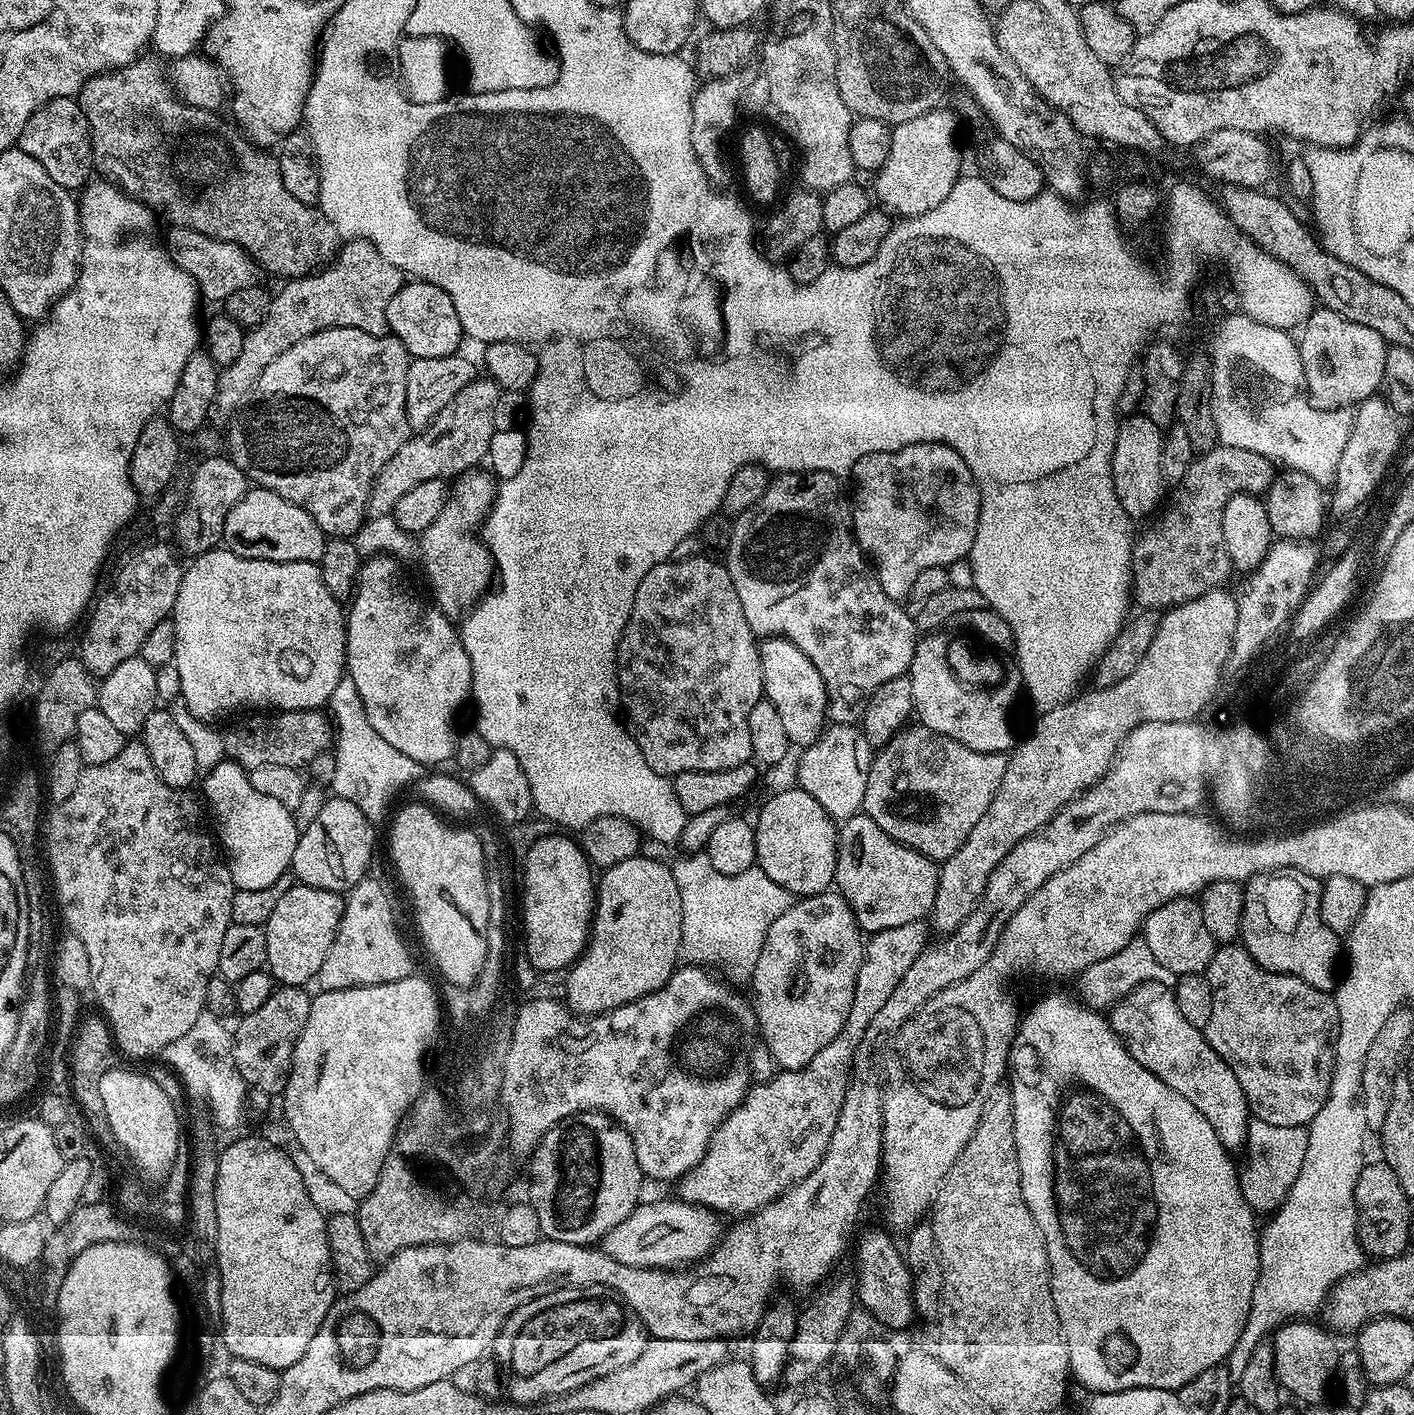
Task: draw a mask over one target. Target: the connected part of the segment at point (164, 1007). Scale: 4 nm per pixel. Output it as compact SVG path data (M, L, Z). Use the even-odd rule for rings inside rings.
M143 742L125 743L123 750L114 758L110 758L110 762L87 765L82 777L75 796L60 809L52 822L52 861L60 883L60 893L65 900L58 912L60 916L64 915L64 920L68 923L67 931L82 938L82 946L86 946L86 954L90 954L91 991L96 992L96 1000L101 1008L99 1011L107 1020L108 1027L112 1029L115 1047L119 1051L121 1048L128 1056L159 1057L164 1048L170 1046L170 1042L178 1042L178 1038L182 1038L182 1034L186 1034L206 1010L206 986L210 978L218 972L218 953L222 951L222 937L232 924L232 899L238 889L232 882L227 863L218 851L217 841L214 836L212 841L211 834L204 829L200 808L191 796L193 793L182 788L166 786L166 782L158 778L158 770L154 770L154 762L150 762L150 754L146 754Z

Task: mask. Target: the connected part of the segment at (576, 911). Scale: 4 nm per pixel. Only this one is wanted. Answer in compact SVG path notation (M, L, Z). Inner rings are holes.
M549 834L534 842L534 846L530 846L530 855L528 855L528 948L533 952L538 970L542 974L554 971L556 964L571 966L577 963L577 957L589 943L590 925L594 920L593 865L584 855L583 847L568 837L571 835L556 835L560 836Z

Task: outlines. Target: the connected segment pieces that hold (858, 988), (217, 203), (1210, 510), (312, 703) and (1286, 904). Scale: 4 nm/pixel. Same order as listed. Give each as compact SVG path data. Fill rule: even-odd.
M924 920L906 922L906 926L896 926L894 930L882 930L871 933L867 937L864 949L864 960L858 970L858 982L854 986L854 1002L850 1002L850 1014L838 1030L834 1042L822 1046L818 1054L805 1068L782 1070L767 1082L760 1082L744 1097L743 1104L720 1123L708 1149L704 1160L697 1168L692 1168L678 1181L679 1199L687 1204L700 1204L704 1208L711 1208L717 1214L729 1212L735 1218L744 1218L749 1214L766 1207L774 1202L788 1189L794 1187L806 1174L818 1166L818 1162L826 1154L826 1146L830 1146L830 1134L834 1134L834 1126L838 1126L838 1114L842 1110L842 1102L846 1098L848 1081L852 1079L852 1063L854 1054L858 1050L858 1042L862 1042L862 1034L866 1034L866 1026L878 1015L894 994L894 986L902 982L902 974L914 966L914 958L922 954L930 943L927 923Z
M137 58L131 64L124 65L123 68L113 68L107 72L101 72L99 76L92 76L78 93L78 103L88 119L88 129L92 131L92 158L95 171L127 192L132 199L151 206L153 209L155 209L154 207L164 208L165 214L172 219L173 225L193 228L210 238L219 238L219 240L237 244L256 261L263 271L265 268L268 272L277 272L278 275L284 276L283 278L295 278L310 276L313 272L331 264L336 259L338 251L336 227L324 217L324 213L320 211L319 207L300 202L298 198L294 198L294 194L290 194L290 190L286 190L279 159L273 153L272 156L268 153L271 151L253 143L243 131L237 130L231 123L228 125L222 117L216 116L220 114L215 111L207 108L195 108L194 105L177 98L170 91L169 81L167 84L163 74L160 73L159 62L161 63L161 61L144 59Z
M1225 444L1195 457L1185 477L1171 489L1168 509L1166 504L1151 521L1153 524L1141 536L1139 533L1132 549L1134 600L1141 604L1141 609L1176 608L1225 583L1228 572L1233 571L1231 558L1222 554L1224 539L1220 519L1226 502L1240 492L1267 493L1274 479L1272 468L1273 461L1262 454Z
M217 546L209 552L199 553L192 565L187 565L181 588L178 590L176 604L172 608L171 622L176 627L176 659L178 675L182 678L180 691L183 703L188 705L200 720L216 722L219 716L228 716L239 708L256 708L252 710L279 710L282 712L307 712L320 710L331 701L334 686L346 674L347 654L347 619L341 601L333 598L330 590L322 581L322 574L317 563L282 563L269 560L251 560L229 552L227 547Z
M1281 868L1275 872L1262 872L1247 881L1244 888L1244 922L1242 925L1242 944L1248 953L1263 968L1272 972L1285 972L1287 976L1302 978L1310 986L1331 993L1338 983L1336 959L1342 956L1342 940L1337 932L1330 930L1322 922L1320 913L1320 890L1322 884L1317 877L1299 872L1293 868Z

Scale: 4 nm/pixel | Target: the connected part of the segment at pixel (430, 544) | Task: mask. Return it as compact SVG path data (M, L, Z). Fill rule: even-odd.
M469 470L455 481L442 514L438 514L438 518L434 518L431 526L419 537L424 572L432 587L431 599L449 618L467 613L489 591L488 583L493 583L494 580L492 555L488 553L483 539L477 535L492 507L494 480L487 471L480 471Z

